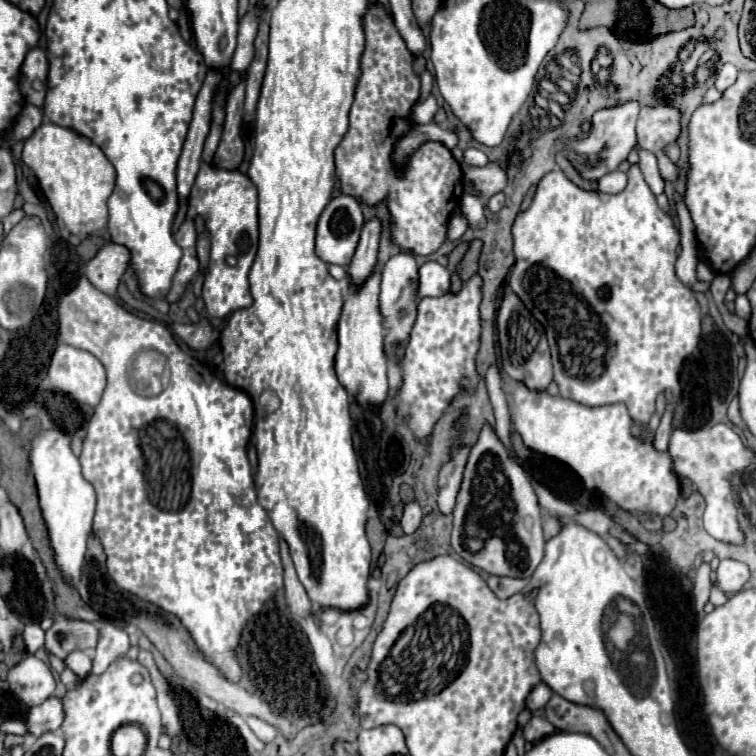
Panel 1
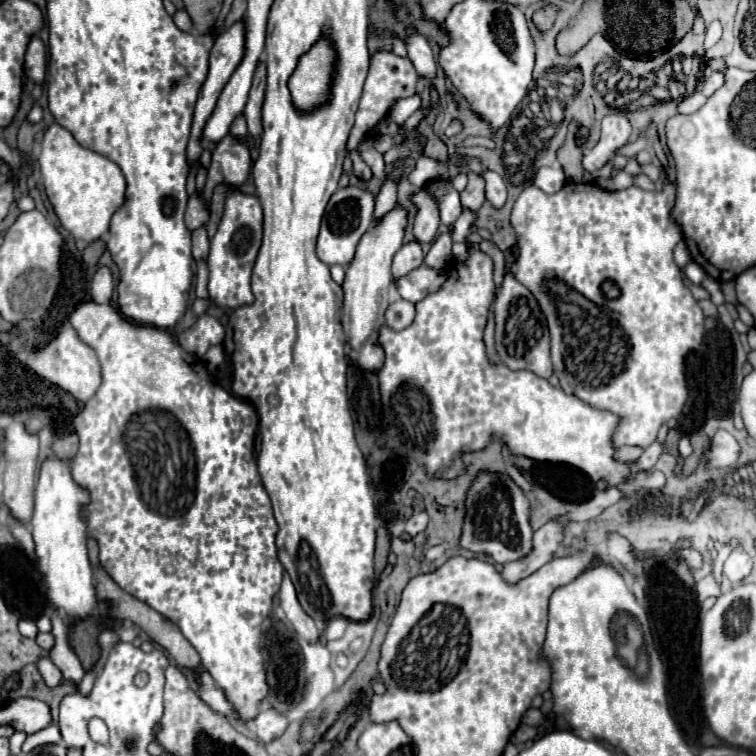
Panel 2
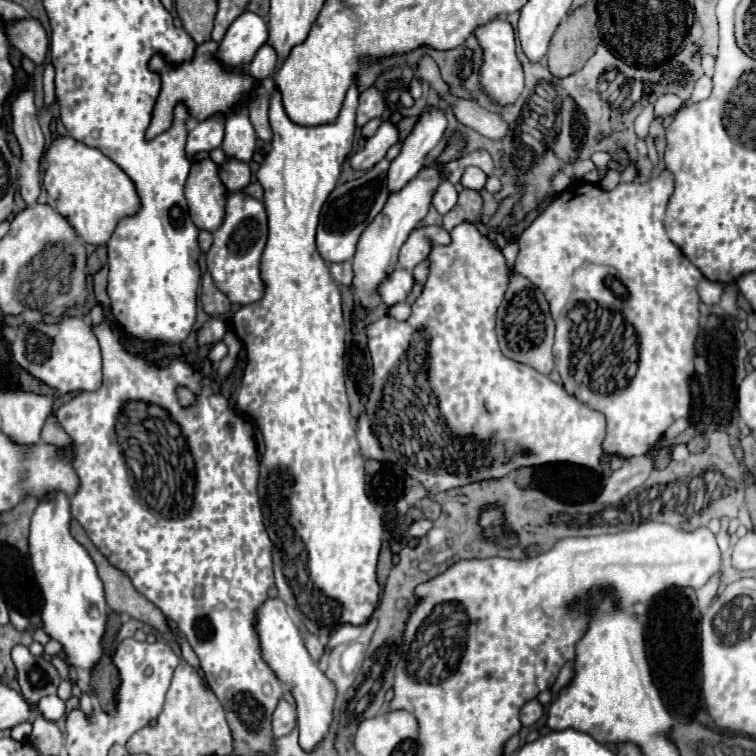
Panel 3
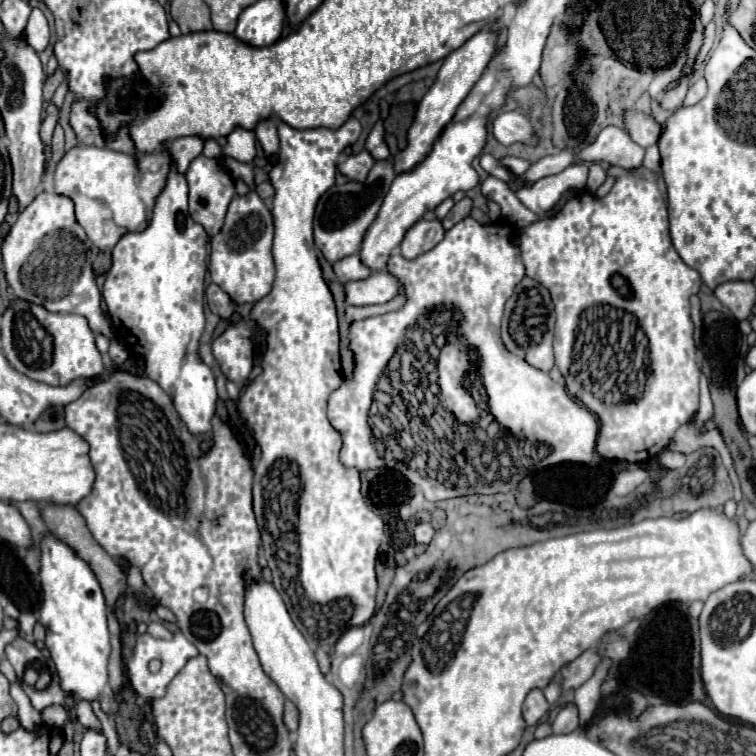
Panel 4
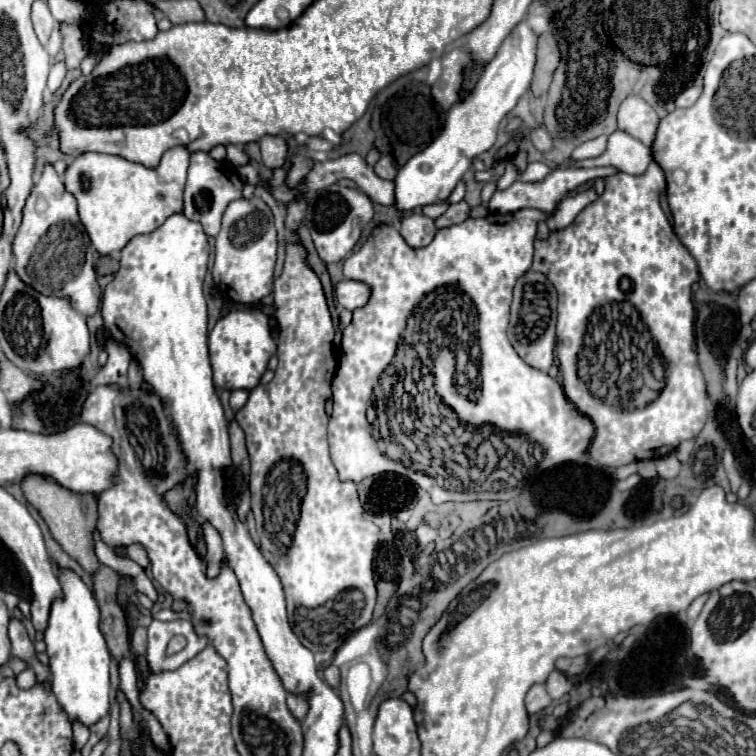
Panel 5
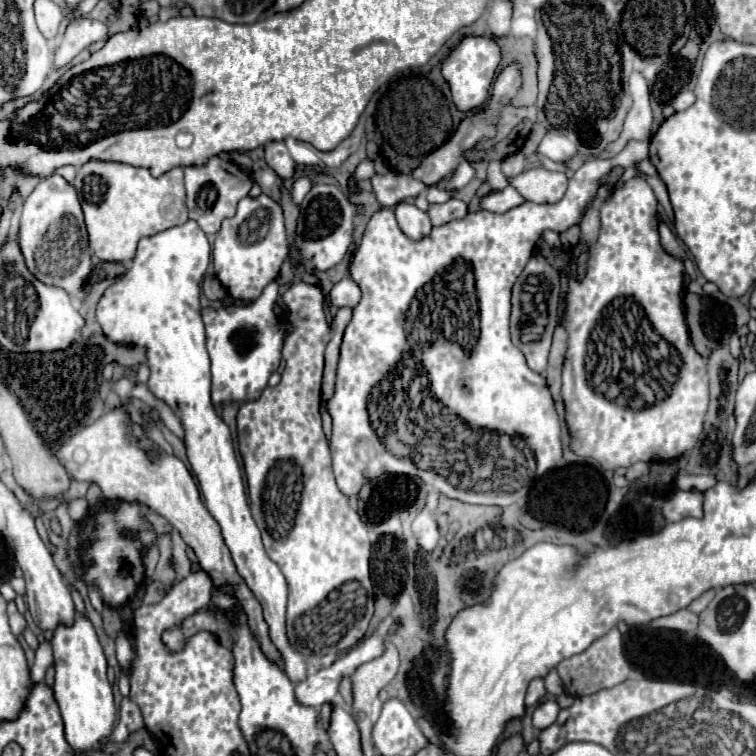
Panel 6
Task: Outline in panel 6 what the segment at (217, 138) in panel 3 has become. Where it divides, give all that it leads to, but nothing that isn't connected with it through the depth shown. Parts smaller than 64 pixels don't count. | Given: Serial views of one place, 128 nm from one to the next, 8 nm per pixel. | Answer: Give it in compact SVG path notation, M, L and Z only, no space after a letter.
M88 160L78 168L72 186L76 188L84 210L90 248L100 260L106 262L132 260L140 238L188 220L182 166L176 166L154 178L146 168L136 168L122 162Z

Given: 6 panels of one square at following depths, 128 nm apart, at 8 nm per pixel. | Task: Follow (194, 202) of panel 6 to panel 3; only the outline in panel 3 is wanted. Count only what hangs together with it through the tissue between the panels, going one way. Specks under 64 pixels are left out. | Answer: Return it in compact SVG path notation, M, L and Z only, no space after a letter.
M206 158L190 168L186 182L186 200L192 222L200 230L216 230L224 218L224 184L218 178L218 166Z

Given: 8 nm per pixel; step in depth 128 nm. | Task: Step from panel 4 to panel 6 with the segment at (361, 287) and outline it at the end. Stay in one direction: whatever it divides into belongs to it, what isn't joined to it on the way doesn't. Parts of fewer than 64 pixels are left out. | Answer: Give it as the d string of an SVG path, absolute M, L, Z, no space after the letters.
M342 278L340 282L336 282L330 290L330 302L334 306L348 306L354 308L360 302L360 288L352 278Z

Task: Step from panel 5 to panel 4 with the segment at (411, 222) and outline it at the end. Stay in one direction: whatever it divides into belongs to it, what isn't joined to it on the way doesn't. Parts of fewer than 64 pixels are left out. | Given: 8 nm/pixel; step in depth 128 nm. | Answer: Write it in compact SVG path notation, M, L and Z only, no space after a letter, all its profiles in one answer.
M418 220L404 236L400 252L406 260L414 260L420 254L428 252L442 240L442 224L438 220Z

